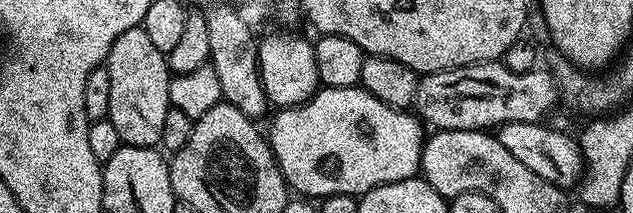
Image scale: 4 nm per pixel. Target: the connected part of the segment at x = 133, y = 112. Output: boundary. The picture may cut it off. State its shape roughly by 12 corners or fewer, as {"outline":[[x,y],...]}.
{"outline":[[142,26],[113,41],[109,113],[129,147],[161,144],[167,56]]}

